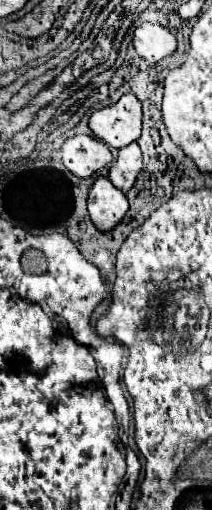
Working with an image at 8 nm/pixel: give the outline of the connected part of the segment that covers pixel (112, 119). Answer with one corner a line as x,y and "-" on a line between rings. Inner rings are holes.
133,94
91,114
89,128
111,148
123,148
141,136
141,102

